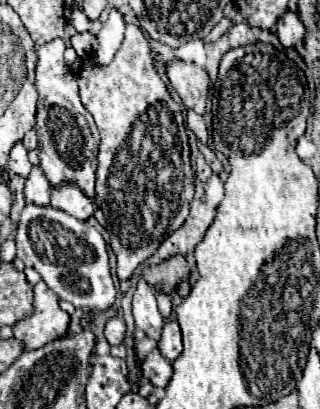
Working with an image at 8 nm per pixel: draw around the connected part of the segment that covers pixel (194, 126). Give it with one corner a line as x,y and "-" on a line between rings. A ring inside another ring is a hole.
189,110
187,112
187,126
195,132
195,136
203,142
203,144
207,144
207,138
209,138
209,134
207,134
207,126
205,126
205,120
203,120
203,116
199,116
197,112
193,112
193,110

